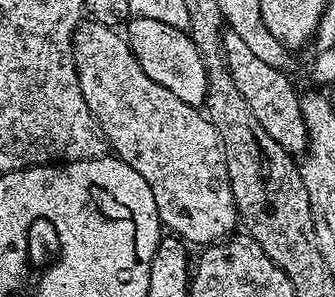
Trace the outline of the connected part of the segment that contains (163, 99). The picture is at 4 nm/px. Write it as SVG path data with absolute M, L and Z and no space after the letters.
M96 21L82 22L73 34L73 56L79 73L79 89L83 89L83 101L99 121L112 154L123 160L155 193L155 209L162 224L186 244L210 245L228 240L238 230L239 216L231 193L225 150L219 133L208 115L198 108L187 105L163 89L159 81L153 81L143 71L143 65L129 47L129 40L120 30Z

